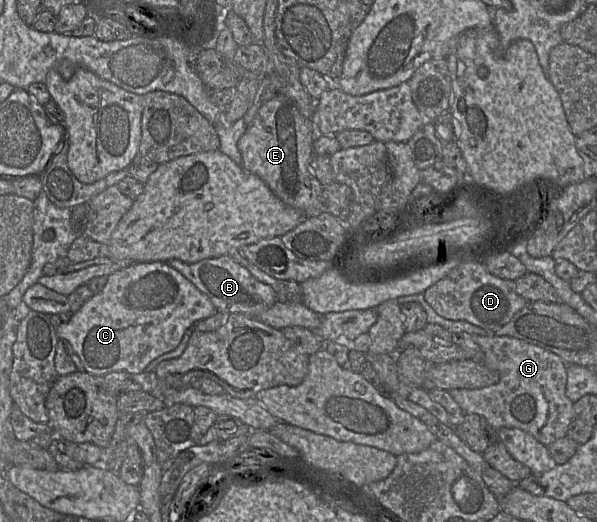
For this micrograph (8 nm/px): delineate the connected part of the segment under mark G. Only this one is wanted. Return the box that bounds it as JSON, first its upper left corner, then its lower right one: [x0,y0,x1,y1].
[449,336,575,447]

